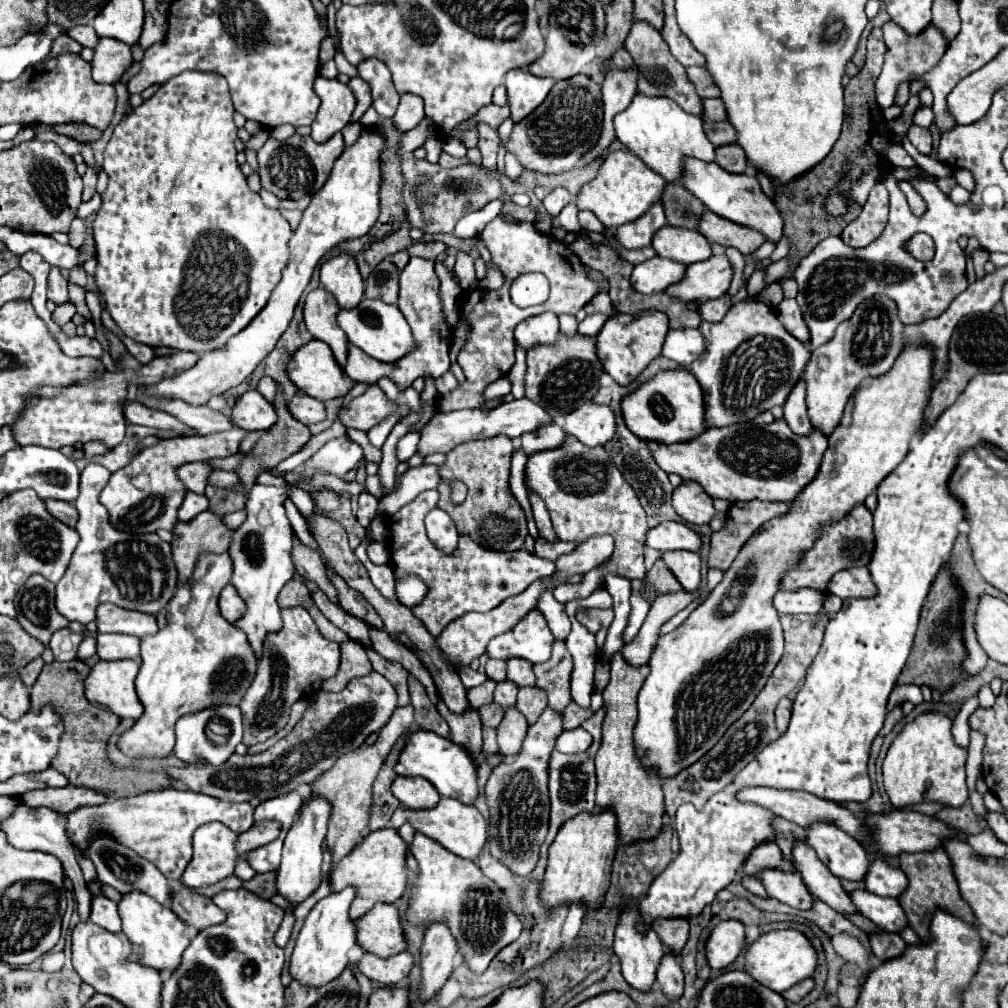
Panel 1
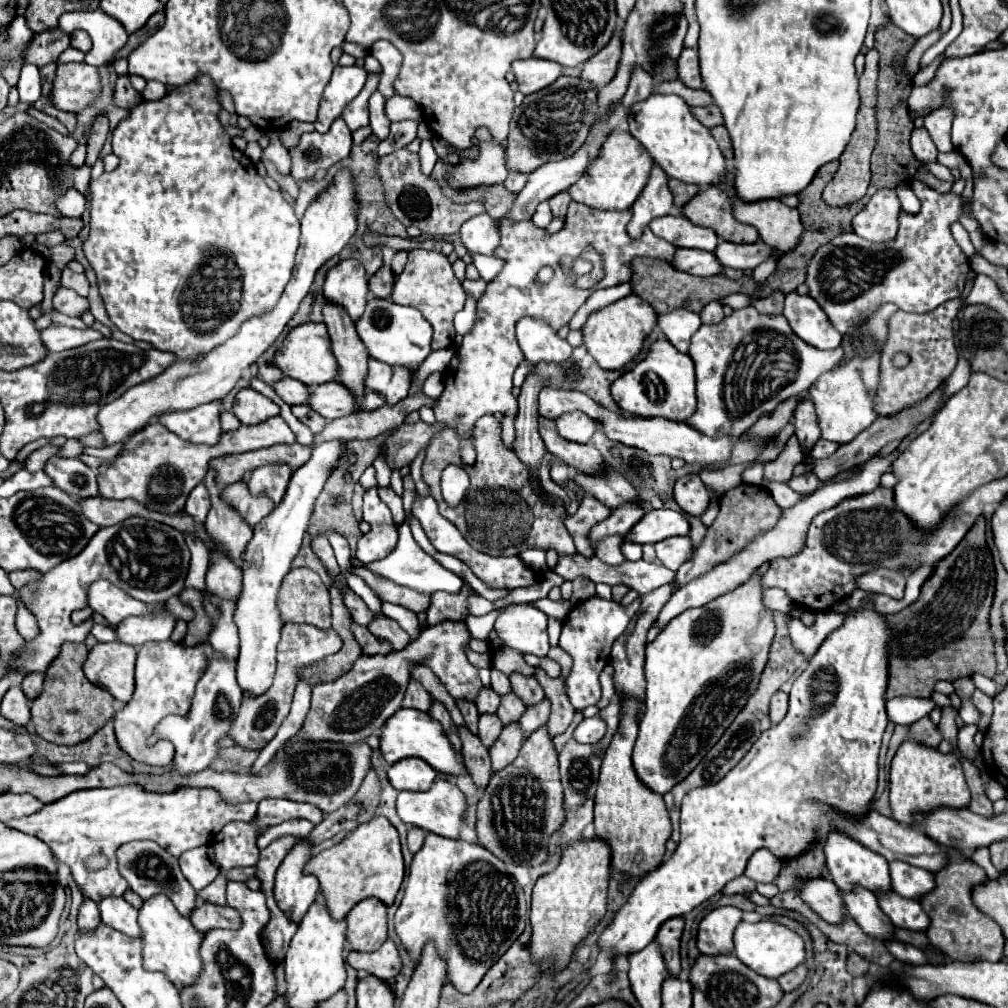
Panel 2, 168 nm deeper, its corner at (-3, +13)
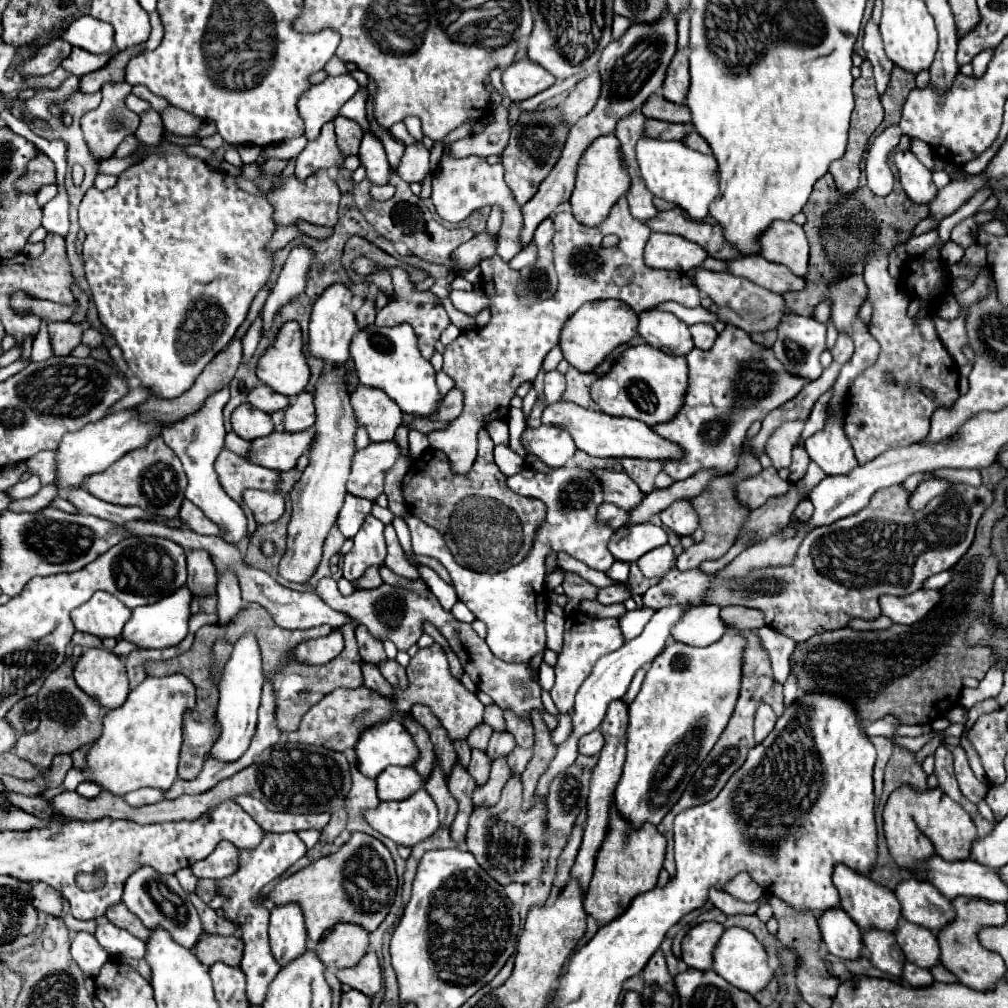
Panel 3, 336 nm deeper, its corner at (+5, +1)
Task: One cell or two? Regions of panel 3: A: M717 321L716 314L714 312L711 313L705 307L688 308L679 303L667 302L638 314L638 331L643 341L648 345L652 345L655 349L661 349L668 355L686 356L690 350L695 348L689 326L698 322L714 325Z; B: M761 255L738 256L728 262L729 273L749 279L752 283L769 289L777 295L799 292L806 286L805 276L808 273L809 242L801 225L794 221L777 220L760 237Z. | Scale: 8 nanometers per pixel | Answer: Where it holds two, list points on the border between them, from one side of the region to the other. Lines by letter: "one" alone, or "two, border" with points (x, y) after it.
A: two, border (654, 308), (671, 312), (689, 325)
B: two, border (760, 255), (772, 262), (780, 262), (798, 276), (804, 278)

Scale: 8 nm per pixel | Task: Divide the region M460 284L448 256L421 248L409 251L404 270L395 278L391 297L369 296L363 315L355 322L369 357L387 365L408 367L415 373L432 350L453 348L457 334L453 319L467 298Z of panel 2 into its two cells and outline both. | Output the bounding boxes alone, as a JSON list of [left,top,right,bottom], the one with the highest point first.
[[391,248,467,351],[355,296,433,373]]

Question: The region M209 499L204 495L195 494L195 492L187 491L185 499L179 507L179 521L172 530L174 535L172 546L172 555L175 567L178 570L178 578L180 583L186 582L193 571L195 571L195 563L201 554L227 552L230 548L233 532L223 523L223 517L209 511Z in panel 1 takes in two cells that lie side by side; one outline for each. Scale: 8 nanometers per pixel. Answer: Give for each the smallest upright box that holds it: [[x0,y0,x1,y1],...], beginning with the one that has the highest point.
[[178,491,209,522],[171,509,233,583]]

